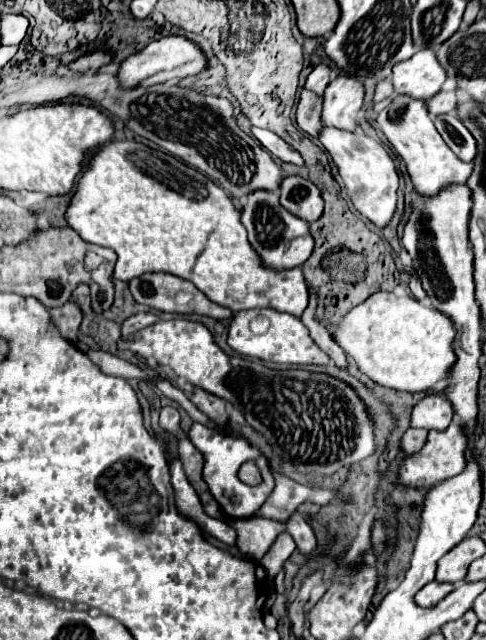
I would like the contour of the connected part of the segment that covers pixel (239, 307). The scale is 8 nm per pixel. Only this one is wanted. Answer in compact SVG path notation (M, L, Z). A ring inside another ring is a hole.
M112 141L94 153L80 175L76 193L72 195L64 217L68 227L72 227L84 241L108 247L118 255L114 269L114 279L118 281L130 281L144 273L172 273L194 283L210 301L228 307L232 313L270 307L300 317L308 307L308 285L302 269L294 267L282 273L264 269L246 239L240 211L230 197L200 171L144 143Z

